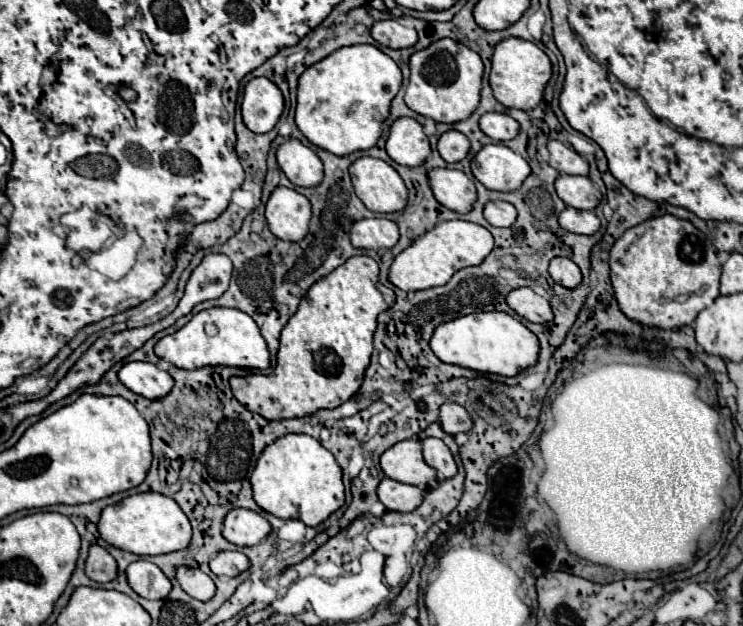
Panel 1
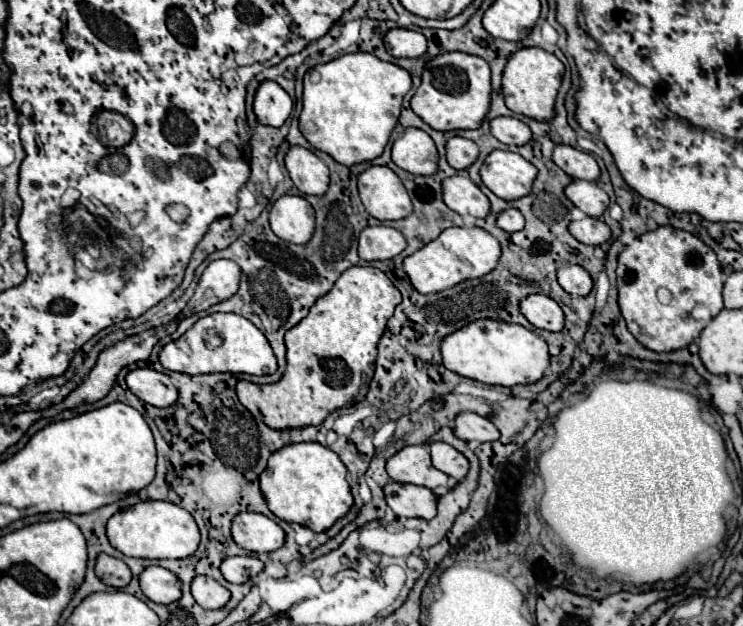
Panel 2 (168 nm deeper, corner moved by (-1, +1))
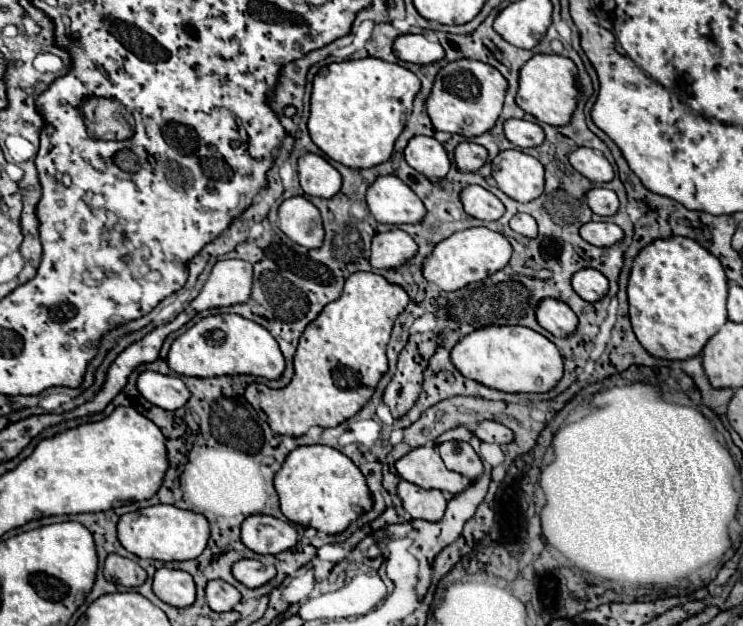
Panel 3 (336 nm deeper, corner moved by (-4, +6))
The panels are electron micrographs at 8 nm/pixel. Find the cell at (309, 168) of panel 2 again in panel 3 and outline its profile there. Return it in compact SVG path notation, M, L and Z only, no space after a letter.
M305 154L299 158L297 168L305 194L317 198L333 198L333 194L341 190L341 176L325 158L317 154Z

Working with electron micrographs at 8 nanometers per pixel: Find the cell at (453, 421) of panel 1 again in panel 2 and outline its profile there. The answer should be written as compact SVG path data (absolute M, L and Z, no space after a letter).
M464 411L454 417L454 435L464 441L478 439L484 443L484 441L496 441L500 437L500 431L486 417Z

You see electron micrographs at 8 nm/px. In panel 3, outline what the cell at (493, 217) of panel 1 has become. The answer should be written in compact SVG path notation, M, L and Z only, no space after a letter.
M515 214L513 220L511 220L511 228L525 238L535 238L537 236L537 222L529 214Z

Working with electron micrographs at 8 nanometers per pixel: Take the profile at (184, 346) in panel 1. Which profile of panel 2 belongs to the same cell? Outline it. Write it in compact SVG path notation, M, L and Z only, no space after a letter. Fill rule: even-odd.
M212 313L198 319L180 339L170 341L160 351L160 363L178 373L200 375L200 373L252 373L252 375L270 375L278 369L276 357L264 333L236 313ZM210 337L218 337L216 343L208 341Z

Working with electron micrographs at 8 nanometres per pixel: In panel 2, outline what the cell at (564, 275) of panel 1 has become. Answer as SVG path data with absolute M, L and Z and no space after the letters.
M580 265L558 267L558 283L570 295L588 295L592 289L592 279Z

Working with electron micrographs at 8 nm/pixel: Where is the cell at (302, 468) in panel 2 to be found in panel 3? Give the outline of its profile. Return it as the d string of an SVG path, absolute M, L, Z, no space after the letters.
M299 446L295 448L281 470L275 474L275 490L281 500L281 512L289 522L301 524L301 526L311 526L323 534L341 534L347 530L351 522L355 522L361 514L369 512L373 508L373 498L371 490L367 488L367 480L363 472L339 450L331 446Z

